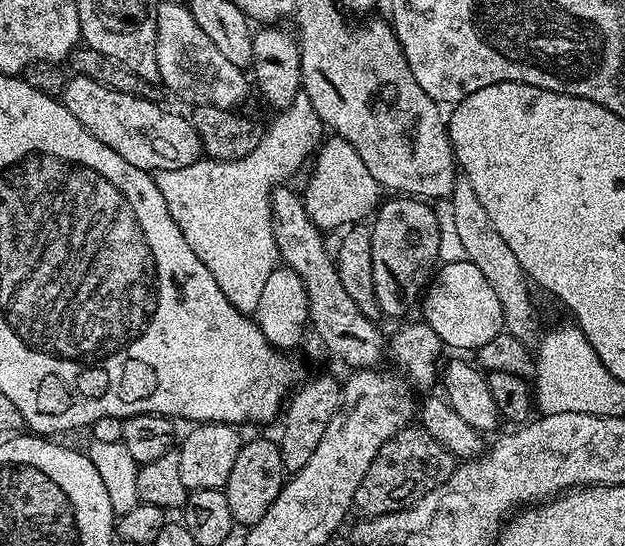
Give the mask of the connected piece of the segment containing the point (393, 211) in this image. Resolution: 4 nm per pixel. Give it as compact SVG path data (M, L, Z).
M393 195L390 198L390 201L380 202L371 221L371 276L375 283L375 299L379 299L379 307L386 318L401 317L416 301L418 304L423 286L438 268L437 252L441 249L441 221L428 200L408 195Z

